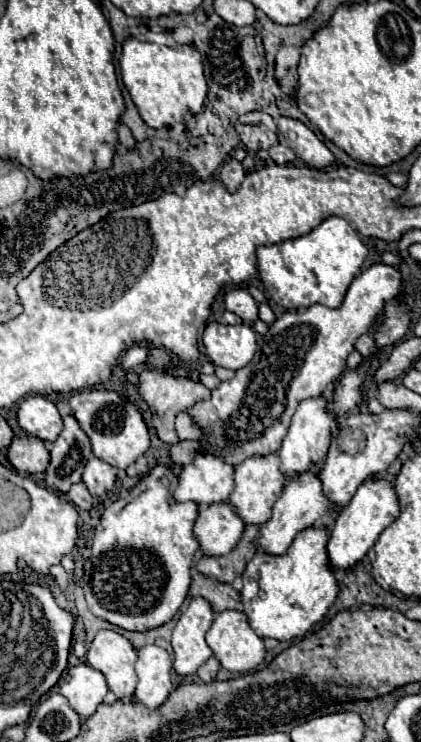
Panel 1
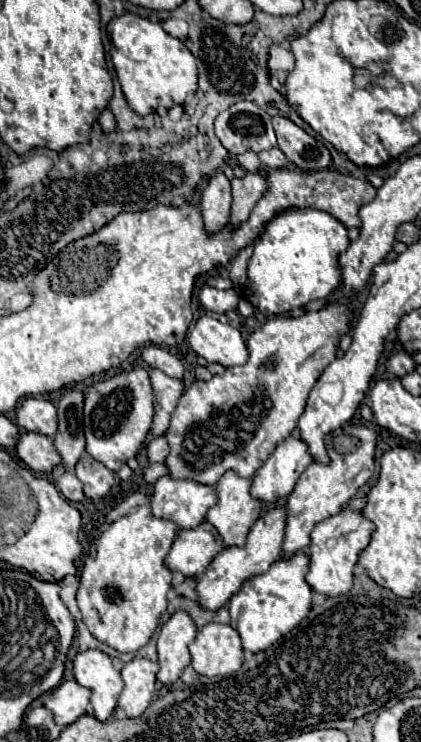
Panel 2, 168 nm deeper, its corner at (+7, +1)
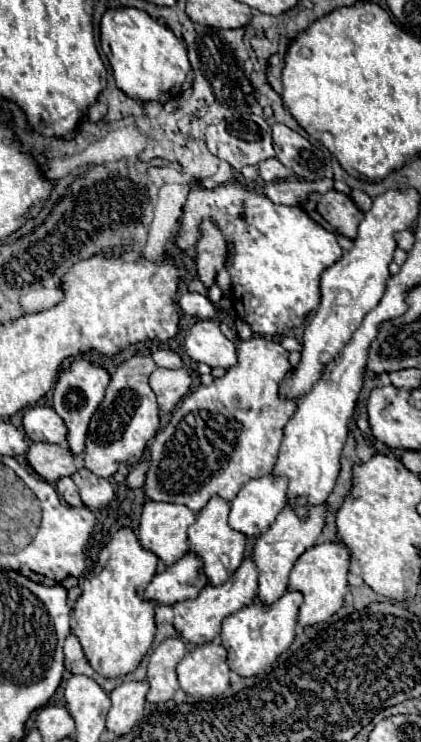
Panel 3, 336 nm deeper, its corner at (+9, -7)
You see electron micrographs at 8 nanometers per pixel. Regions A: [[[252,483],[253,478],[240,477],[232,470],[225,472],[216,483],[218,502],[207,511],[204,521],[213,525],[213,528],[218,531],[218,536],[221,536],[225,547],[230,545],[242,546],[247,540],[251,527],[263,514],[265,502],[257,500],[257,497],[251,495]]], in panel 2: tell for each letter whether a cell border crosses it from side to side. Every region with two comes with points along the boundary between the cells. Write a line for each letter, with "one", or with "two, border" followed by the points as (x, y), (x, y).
A: one

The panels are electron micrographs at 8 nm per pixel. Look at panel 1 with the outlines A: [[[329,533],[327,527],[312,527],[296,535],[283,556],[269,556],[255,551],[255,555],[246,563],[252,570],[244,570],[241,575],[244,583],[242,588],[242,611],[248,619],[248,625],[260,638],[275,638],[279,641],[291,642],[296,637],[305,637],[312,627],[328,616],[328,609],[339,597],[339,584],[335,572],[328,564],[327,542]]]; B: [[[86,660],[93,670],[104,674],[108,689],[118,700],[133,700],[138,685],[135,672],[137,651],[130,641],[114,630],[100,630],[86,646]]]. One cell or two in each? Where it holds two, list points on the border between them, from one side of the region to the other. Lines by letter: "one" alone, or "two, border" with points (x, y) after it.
A: one
B: one

